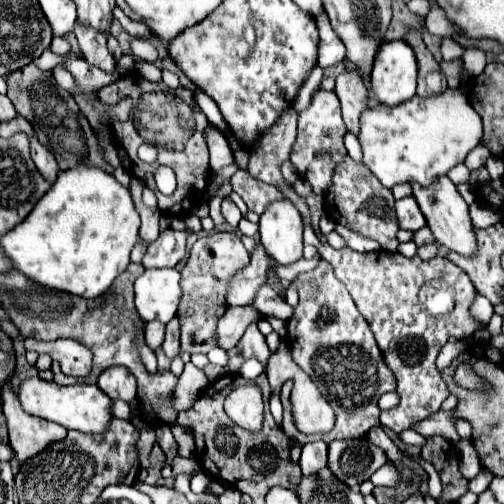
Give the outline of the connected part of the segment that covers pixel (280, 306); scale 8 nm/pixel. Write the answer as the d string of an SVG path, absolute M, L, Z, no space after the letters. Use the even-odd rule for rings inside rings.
M269 284L263 286L257 292L257 298L253 300L253 306L257 306L263 314L275 316L275 318L285 320L285 322L293 316L293 306L289 306Z

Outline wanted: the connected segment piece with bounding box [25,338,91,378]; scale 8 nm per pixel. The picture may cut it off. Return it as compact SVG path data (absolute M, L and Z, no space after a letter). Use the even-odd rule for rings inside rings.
M35 338L25 340L25 348L37 354L49 354L53 360L61 364L61 370L69 376L81 378L91 370L91 352L75 340L53 340L41 342Z

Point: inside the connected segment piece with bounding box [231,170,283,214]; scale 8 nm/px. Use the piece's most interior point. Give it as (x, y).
(257, 195)

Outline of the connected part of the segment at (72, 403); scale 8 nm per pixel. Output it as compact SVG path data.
M27 378L19 386L19 400L23 408L39 418L51 420L55 424L61 424L67 430L79 430L83 434L101 434L109 428L109 422L113 418L111 414L111 398L101 392L95 384L71 384L61 386L57 382L47 382L41 378Z

